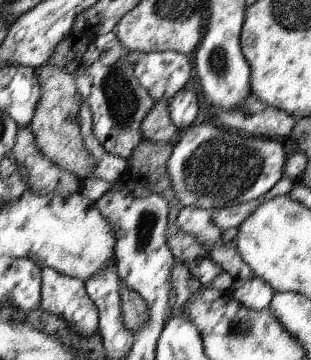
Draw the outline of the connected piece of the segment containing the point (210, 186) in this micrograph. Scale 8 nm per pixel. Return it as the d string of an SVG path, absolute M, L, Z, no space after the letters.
M209 125L189 126L181 134L181 139L174 144L168 161L168 173L171 179L173 193L183 207L201 207L211 210L228 208L264 196L283 176L287 157L283 141L271 138L250 137L239 131L221 131L215 127L211 131Z

